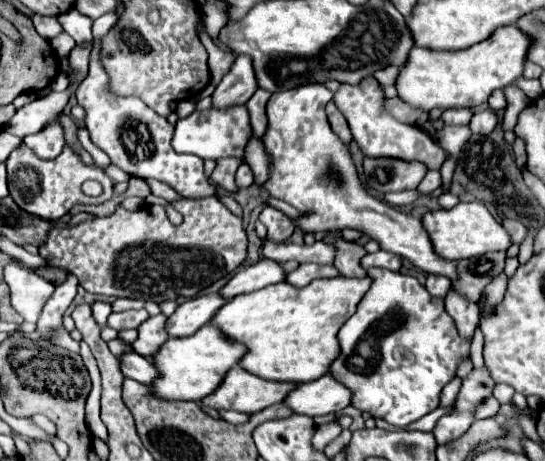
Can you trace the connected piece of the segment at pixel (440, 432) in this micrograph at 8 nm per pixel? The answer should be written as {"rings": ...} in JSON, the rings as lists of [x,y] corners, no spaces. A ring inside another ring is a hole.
{"rings":[[[483,366],[479,370],[471,370],[467,374],[467,378],[463,380],[463,386],[459,390],[455,408],[449,414],[441,416],[437,426],[433,428],[433,436],[435,436],[437,444],[453,442],[455,438],[465,434],[465,430],[475,420],[473,416],[475,416],[477,406],[493,394],[493,386],[495,386],[495,380],[491,378],[491,372],[487,370],[487,366]]]}

